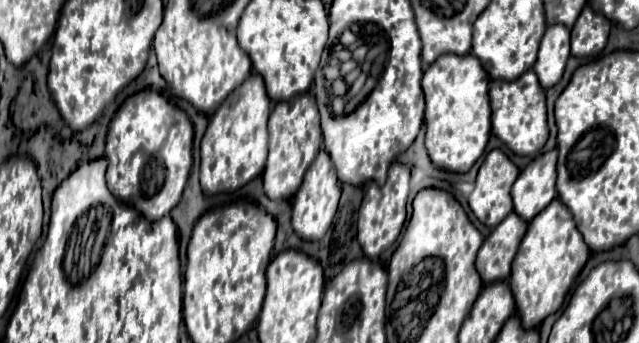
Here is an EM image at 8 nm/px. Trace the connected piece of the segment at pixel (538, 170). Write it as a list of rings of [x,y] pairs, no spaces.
[[[549,150],[535,160],[531,160],[525,170],[521,170],[519,178],[513,184],[511,196],[515,204],[515,212],[521,214],[527,222],[537,216],[555,196],[555,164],[557,164],[557,150]]]

